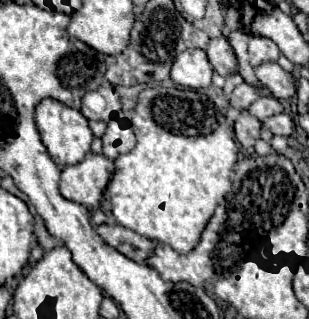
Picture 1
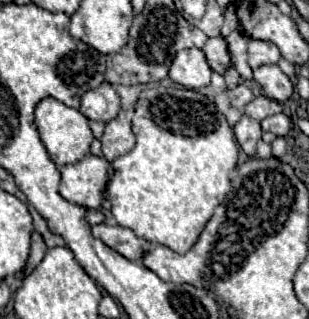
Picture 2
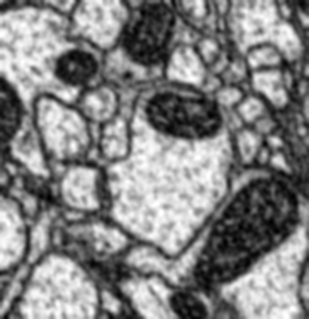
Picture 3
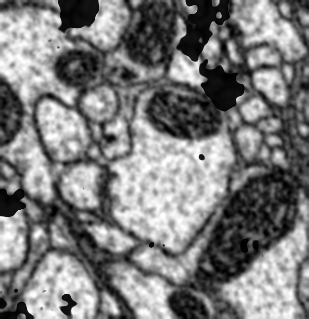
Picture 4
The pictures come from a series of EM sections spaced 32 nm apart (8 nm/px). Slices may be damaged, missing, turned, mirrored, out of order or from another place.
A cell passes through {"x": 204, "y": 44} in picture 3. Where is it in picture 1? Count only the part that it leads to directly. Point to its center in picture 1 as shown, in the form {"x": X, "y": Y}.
{"x": 220, "y": 54}

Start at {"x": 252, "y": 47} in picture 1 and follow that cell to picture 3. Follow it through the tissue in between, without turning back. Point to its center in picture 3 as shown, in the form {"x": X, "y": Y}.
{"x": 261, "y": 57}

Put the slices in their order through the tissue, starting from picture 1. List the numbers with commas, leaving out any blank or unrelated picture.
1, 2, 4, 3

